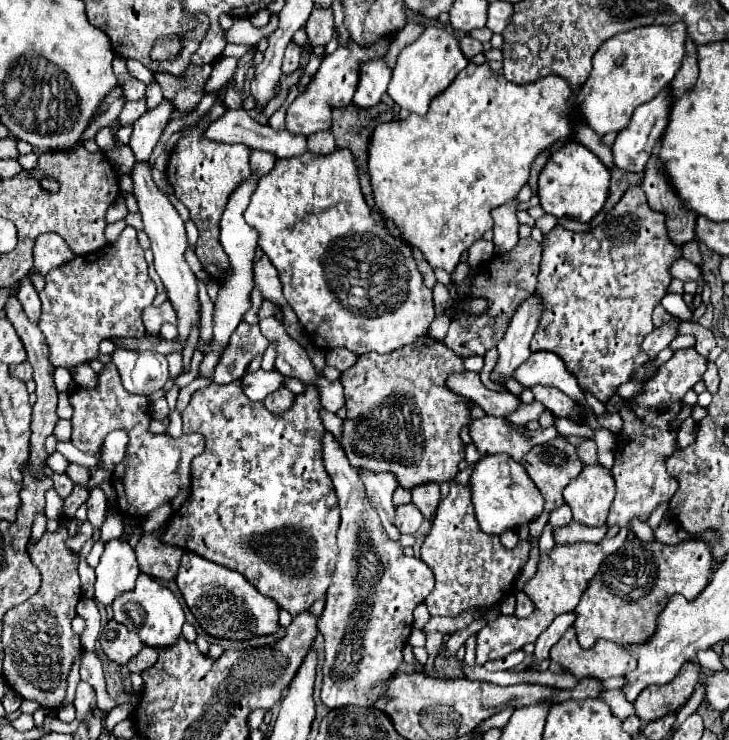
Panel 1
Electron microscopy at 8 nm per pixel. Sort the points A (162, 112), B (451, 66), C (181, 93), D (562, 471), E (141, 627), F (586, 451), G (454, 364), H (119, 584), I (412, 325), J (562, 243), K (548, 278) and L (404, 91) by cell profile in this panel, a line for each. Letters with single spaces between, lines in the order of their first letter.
A
B L
C
D
E
F
G
H
I
J K

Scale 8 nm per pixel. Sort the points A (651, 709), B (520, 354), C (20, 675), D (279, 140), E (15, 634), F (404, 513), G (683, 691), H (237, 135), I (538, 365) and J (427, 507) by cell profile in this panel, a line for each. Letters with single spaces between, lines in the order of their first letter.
A G
B
C E
D H
F
I
J

